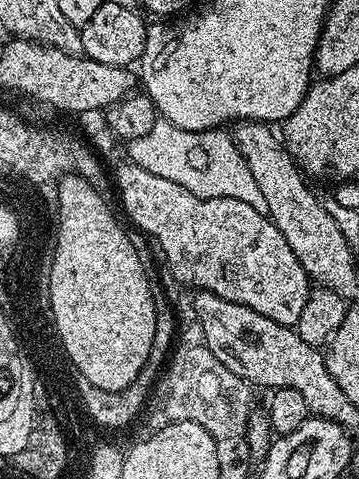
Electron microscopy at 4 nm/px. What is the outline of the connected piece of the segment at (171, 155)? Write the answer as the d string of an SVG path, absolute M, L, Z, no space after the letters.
M156 119L153 130L145 134L145 138L137 138L126 145L130 163L149 170L149 174L157 174L157 178L169 178L169 182L177 182L177 186L185 186L185 190L196 192L198 196L228 196L241 198L244 192L233 182L225 179L221 165L217 163L217 131L190 132L181 130L181 126L173 126L168 120Z

